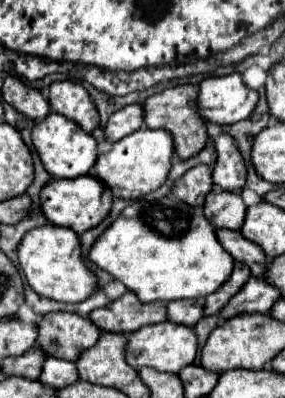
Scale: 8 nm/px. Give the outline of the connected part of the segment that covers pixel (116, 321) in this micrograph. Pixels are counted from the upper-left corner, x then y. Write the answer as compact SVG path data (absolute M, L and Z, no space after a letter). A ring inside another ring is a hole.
M125 292L111 304L93 310L89 318L107 332L135 332L143 326L167 320L167 306L163 302L143 304L135 294Z

